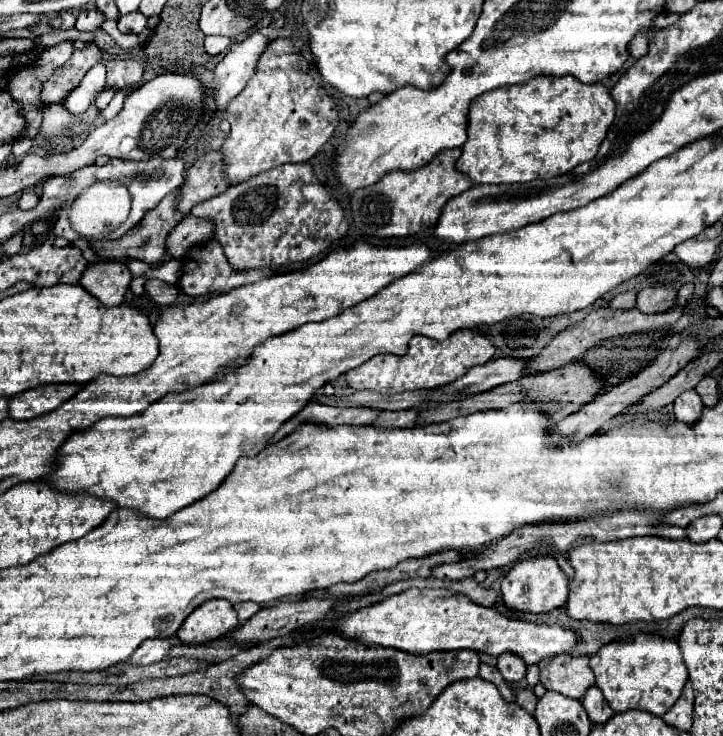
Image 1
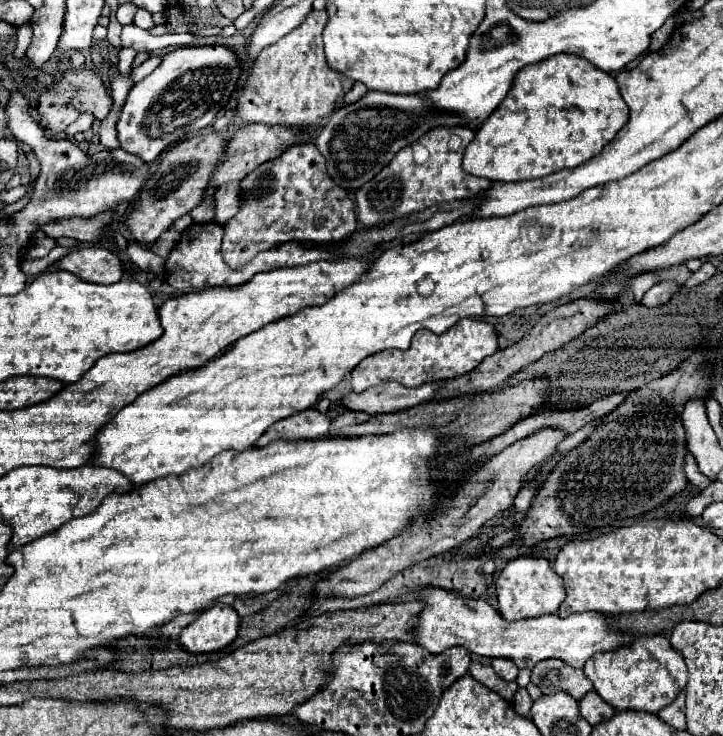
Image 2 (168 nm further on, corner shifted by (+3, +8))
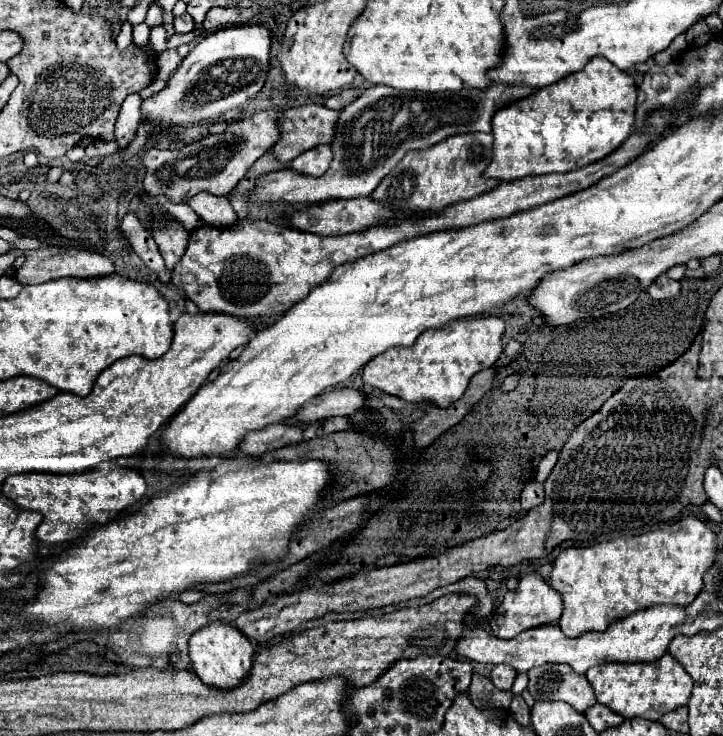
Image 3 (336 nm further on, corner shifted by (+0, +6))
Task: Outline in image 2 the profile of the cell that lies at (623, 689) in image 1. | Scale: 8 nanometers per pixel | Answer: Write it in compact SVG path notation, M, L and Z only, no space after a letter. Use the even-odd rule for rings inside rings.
M641 635L629 645L613 651L597 651L583 667L593 681L595 691L613 709L635 709L657 713L669 705L687 685L687 665L681 651L677 651L665 635Z

